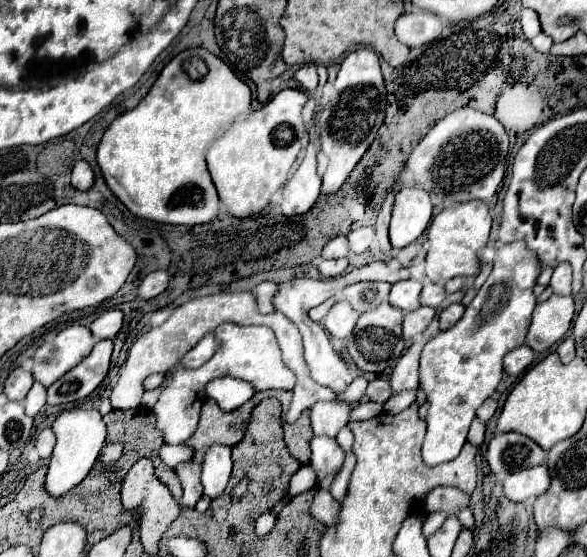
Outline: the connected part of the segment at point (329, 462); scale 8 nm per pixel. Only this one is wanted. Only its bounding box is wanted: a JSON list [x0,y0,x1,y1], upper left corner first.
[312,437,346,481]

